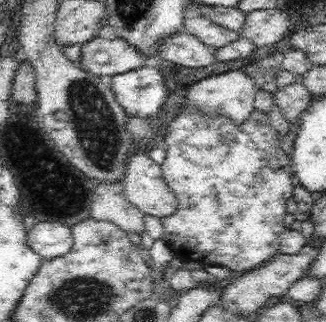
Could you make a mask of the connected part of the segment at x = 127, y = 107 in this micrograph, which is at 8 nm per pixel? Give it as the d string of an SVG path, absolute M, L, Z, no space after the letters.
M159 67L139 69L111 76L112 91L127 115L151 119L169 97L169 85Z

